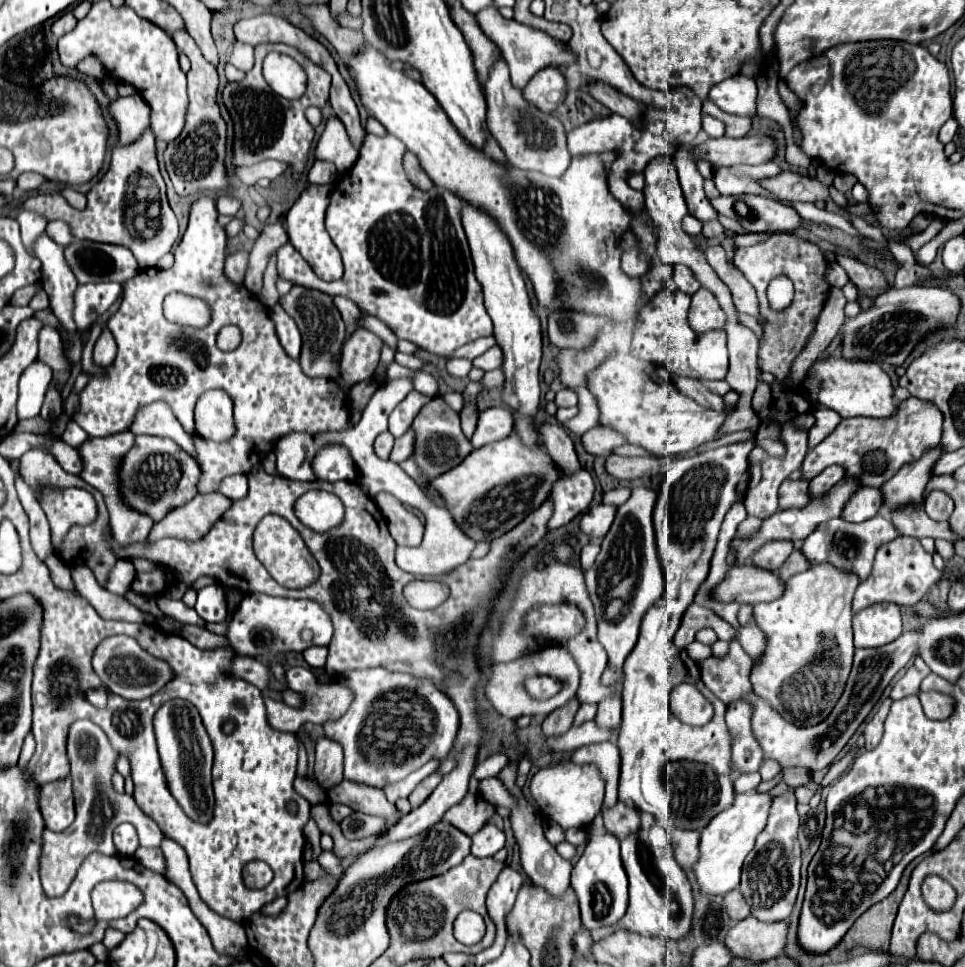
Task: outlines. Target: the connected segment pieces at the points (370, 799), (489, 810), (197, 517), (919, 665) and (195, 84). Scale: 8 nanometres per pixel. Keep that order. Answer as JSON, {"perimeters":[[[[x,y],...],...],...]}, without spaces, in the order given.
{"perimeters":[[[[343,780],[339,786],[327,790],[331,802],[339,802],[349,806],[351,810],[359,810],[371,816],[381,816],[385,820],[385,830],[381,830],[381,834],[387,834],[387,830],[391,826],[395,826],[395,822],[399,822],[399,810],[395,808],[395,804],[391,804],[383,790],[379,788],[371,788],[365,784],[355,784],[349,780]]],[[[467,794],[457,806],[449,808],[443,816],[449,824],[465,832],[467,836],[473,836],[481,826],[495,814],[495,806],[483,800],[481,794]]],[[[197,494],[191,502],[171,510],[157,522],[149,532],[149,542],[157,538],[185,538],[195,542],[213,528],[213,522],[225,514],[229,504],[231,500],[223,494]]],[[[915,658],[915,664],[905,672],[903,678],[899,678],[899,682],[893,686],[891,690],[891,700],[899,700],[899,698],[905,698],[909,694],[917,694],[919,690],[919,684],[921,680],[929,674],[929,666],[921,660],[921,658]]],[[[179,30],[173,34],[177,50],[185,52],[191,60],[191,70],[187,72],[189,82],[189,108],[185,114],[185,128],[177,136],[177,140],[169,142],[165,148],[165,166],[169,178],[173,182],[175,194],[179,198],[195,198],[201,194],[225,192],[229,188],[229,178],[225,170],[225,152],[227,152],[227,124],[221,118],[221,110],[217,104],[219,78],[217,70],[203,58],[199,46],[193,38]]]]}

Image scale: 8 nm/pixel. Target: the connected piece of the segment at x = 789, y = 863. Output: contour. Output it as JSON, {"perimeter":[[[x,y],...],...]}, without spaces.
{"perimeter":[[[793,792],[781,794],[773,800],[765,830],[757,836],[755,848],[747,854],[741,872],[741,894],[751,906],[751,916],[761,922],[779,922],[789,918],[799,890],[801,852],[797,844],[799,814],[795,810]]]}

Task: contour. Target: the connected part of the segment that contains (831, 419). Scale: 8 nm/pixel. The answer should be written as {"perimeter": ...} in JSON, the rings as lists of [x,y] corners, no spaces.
{"perimeter":[[[815,406],[813,414],[815,414],[815,418],[817,418],[817,424],[809,430],[809,448],[817,446],[817,444],[819,444],[825,436],[829,436],[829,434],[835,430],[835,426],[841,422],[841,416],[839,416],[837,412],[825,408],[825,406]]]}

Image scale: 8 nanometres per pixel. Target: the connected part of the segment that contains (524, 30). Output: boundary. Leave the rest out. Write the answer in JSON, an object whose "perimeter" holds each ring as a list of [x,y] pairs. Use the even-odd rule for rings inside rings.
{"perimeter":[[[487,6],[485,10],[481,10],[481,14],[475,14],[475,18],[477,18],[477,24],[481,26],[481,30],[485,32],[485,36],[491,38],[499,46],[499,50],[509,66],[513,86],[517,86],[517,88],[523,88],[541,68],[569,64],[573,60],[573,54],[569,52],[567,44],[553,40],[551,36],[547,36],[541,30],[535,30],[535,28],[529,28],[515,20],[503,18],[495,6]]]}

